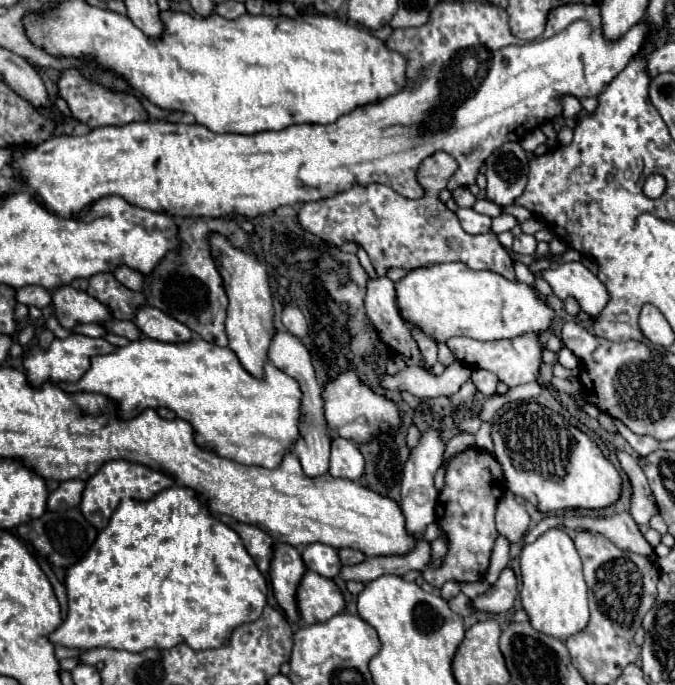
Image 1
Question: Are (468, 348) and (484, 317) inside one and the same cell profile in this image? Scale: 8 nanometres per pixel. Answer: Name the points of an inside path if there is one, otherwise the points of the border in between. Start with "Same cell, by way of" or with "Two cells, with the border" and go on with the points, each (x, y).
Two cells, with the border (446, 344), (449, 339), (458, 336), (472, 337), (479, 341), (496, 341), (514, 339), (515, 337), (523, 336), (525, 333), (539, 334)

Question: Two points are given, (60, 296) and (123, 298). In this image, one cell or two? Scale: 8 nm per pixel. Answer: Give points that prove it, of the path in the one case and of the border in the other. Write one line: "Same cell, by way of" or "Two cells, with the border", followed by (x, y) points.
Two cells, with the border (86, 291), (89, 295), (91, 295), (91, 297), (95, 297), (97, 301), (101, 301), (101, 303), (107, 305), (107, 307), (111, 310), (114, 320)

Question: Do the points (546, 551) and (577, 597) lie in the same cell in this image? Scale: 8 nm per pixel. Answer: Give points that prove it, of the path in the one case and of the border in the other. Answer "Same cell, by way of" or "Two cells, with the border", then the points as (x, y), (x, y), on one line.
Same cell, by way of (563, 579)

